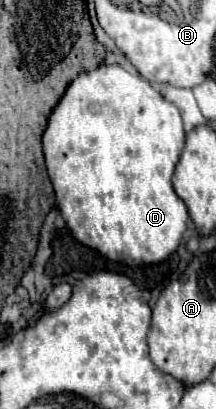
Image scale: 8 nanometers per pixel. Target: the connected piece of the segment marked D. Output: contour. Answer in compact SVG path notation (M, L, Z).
M108 64L80 74L50 114L42 138L56 202L74 238L128 268L158 264L170 258L178 250L188 224L188 210L170 182L184 148L184 136L178 108L166 102L142 76Z

